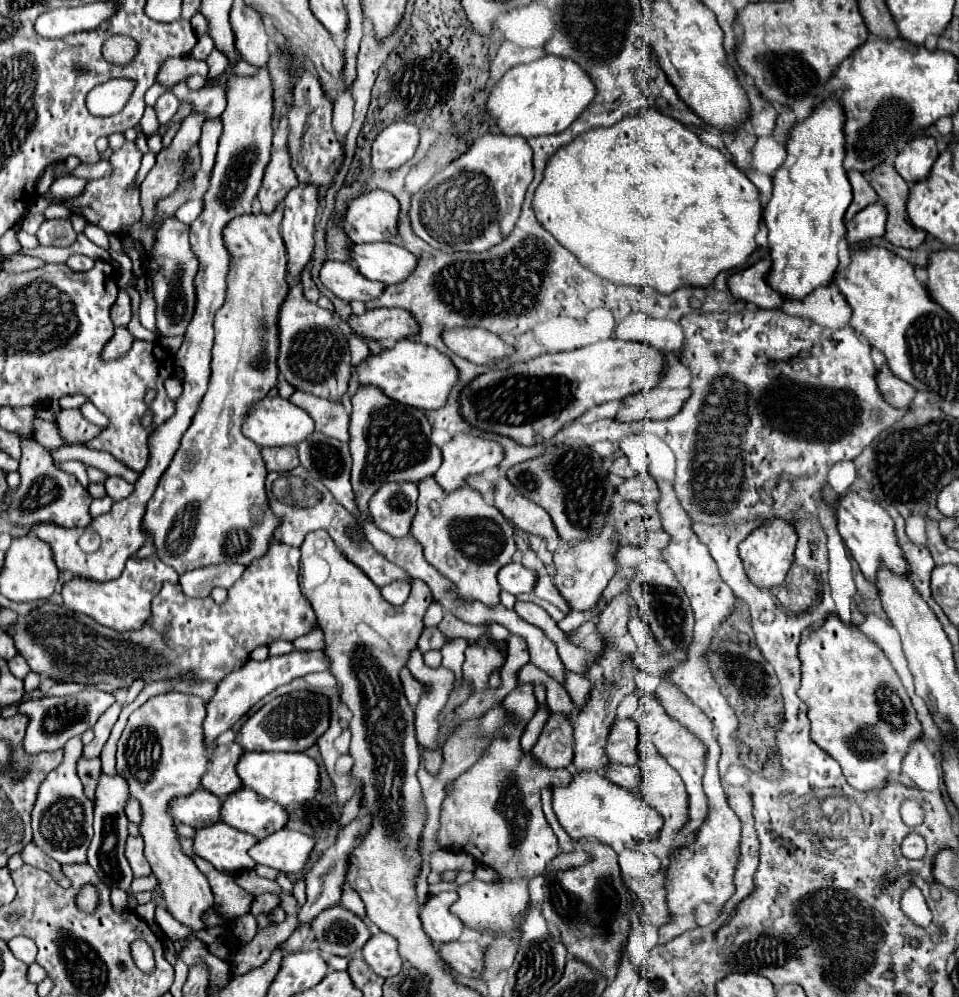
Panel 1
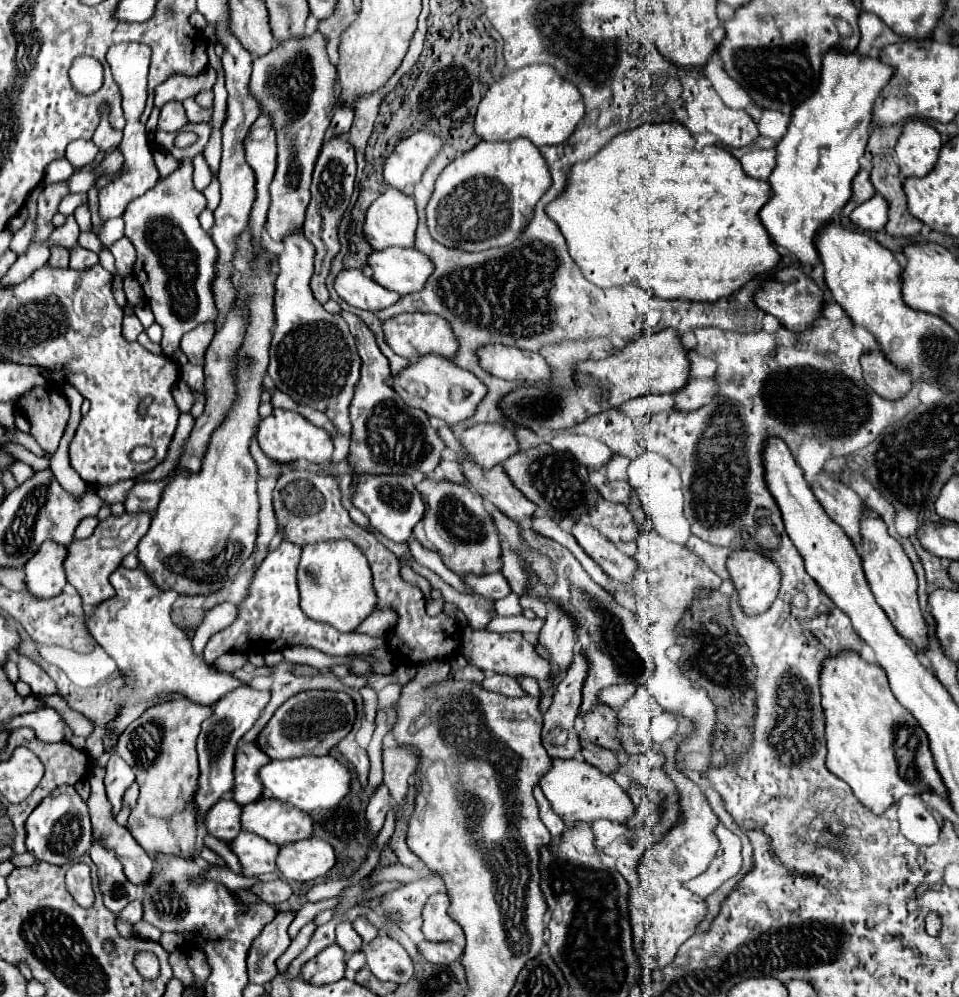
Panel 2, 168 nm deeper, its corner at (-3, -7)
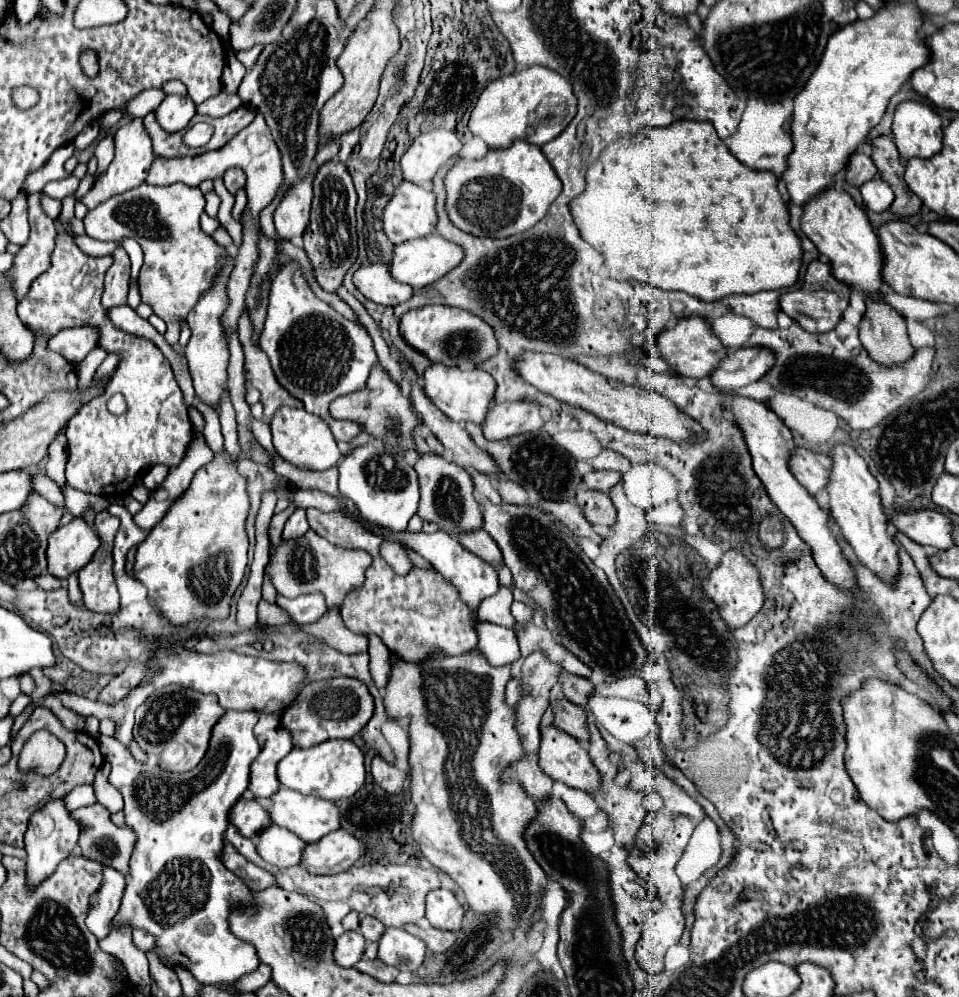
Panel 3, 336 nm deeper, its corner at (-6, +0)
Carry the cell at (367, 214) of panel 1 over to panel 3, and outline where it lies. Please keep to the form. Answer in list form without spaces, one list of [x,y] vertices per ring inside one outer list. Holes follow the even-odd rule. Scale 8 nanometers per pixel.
[[[402,182],[384,208],[384,232],[392,244],[432,234],[438,222],[436,194],[412,182]]]

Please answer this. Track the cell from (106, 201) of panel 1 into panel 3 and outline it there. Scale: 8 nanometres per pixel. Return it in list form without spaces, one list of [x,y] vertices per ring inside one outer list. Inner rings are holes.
[[[68,176],[68,178],[62,178],[62,180],[52,180],[44,186],[44,192],[52,198],[58,198],[58,200],[64,200],[68,194],[76,192],[78,188],[78,180],[76,176]]]

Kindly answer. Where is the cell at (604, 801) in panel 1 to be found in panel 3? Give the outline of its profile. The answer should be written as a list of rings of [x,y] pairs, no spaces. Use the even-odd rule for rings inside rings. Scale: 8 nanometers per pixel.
[[[540,726],[540,738],[540,768],[552,776],[552,780],[584,792],[598,788],[598,772],[588,750],[576,742],[576,738],[554,726]]]

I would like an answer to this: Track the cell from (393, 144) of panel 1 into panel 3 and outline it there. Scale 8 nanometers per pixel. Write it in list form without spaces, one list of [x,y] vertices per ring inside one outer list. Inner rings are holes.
[[[432,130],[420,134],[408,152],[402,156],[404,180],[410,180],[422,188],[430,188],[432,178],[450,158],[460,156],[462,142],[454,132]]]

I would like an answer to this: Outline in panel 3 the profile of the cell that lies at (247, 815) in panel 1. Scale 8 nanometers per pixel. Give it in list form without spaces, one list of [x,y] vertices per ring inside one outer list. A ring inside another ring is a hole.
[[[280,786],[272,800],[272,822],[276,826],[288,828],[296,836],[302,836],[302,840],[306,840],[308,844],[318,842],[328,832],[340,828],[340,808],[332,800],[304,796],[284,786]]]

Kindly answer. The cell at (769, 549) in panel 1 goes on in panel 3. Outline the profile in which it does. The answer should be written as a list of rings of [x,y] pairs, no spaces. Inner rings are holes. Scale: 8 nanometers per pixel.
[[[726,552],[718,564],[718,568],[714,568],[704,580],[702,580],[702,590],[706,594],[706,598],[710,602],[716,604],[718,614],[722,616],[722,620],[726,622],[726,626],[730,630],[736,630],[740,626],[744,626],[746,622],[750,622],[750,618],[754,618],[754,614],[762,608],[762,586],[758,582],[758,570],[754,570],[754,566],[750,564],[750,560],[746,560],[746,556],[742,556],[740,552]]]

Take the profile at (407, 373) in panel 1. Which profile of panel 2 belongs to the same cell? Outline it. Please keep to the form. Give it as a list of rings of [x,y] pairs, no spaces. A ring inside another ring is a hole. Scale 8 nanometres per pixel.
[[[433,353],[417,357],[415,363],[409,363],[397,375],[391,375],[389,385],[395,389],[395,393],[399,393],[399,397],[407,405],[425,411],[429,417],[439,417],[447,425],[469,419],[475,413],[477,403],[487,393],[483,383],[473,373],[457,367],[451,359]]]

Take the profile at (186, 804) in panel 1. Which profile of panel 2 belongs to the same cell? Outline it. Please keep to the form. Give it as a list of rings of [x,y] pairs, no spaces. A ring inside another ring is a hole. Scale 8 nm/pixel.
[[[219,799],[207,813],[203,825],[207,827],[209,835],[221,839],[221,841],[231,841],[235,835],[241,831],[239,823],[239,811],[241,807],[235,805],[233,799]]]

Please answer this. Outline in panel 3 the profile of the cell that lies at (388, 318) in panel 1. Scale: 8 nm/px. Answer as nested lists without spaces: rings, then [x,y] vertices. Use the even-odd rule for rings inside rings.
[[[424,306],[418,310],[410,310],[400,320],[400,332],[412,348],[422,352],[432,362],[440,362],[446,366],[458,366],[462,362],[472,362],[478,366],[498,354],[498,340],[494,336],[494,328],[490,328],[476,314],[462,308]]]

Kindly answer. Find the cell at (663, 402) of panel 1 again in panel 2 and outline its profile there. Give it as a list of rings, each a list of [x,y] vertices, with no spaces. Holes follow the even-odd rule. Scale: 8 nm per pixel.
[[[693,379],[681,391],[677,391],[673,395],[673,399],[675,399],[673,407],[677,411],[695,411],[695,409],[707,405],[713,399],[715,391],[717,391],[717,387],[715,387],[713,379]]]

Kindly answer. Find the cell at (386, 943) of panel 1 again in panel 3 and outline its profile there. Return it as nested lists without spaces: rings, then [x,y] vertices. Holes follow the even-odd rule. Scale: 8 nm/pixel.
[[[386,928],[380,938],[378,958],[398,970],[416,972],[424,962],[424,954],[426,944],[420,938],[408,934],[404,928]]]

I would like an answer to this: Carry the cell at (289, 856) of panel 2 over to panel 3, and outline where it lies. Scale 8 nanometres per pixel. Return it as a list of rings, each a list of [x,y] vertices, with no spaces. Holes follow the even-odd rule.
[[[336,830],[326,834],[320,842],[308,844],[302,856],[302,864],[310,874],[340,874],[346,872],[364,854],[364,842],[346,830]]]

